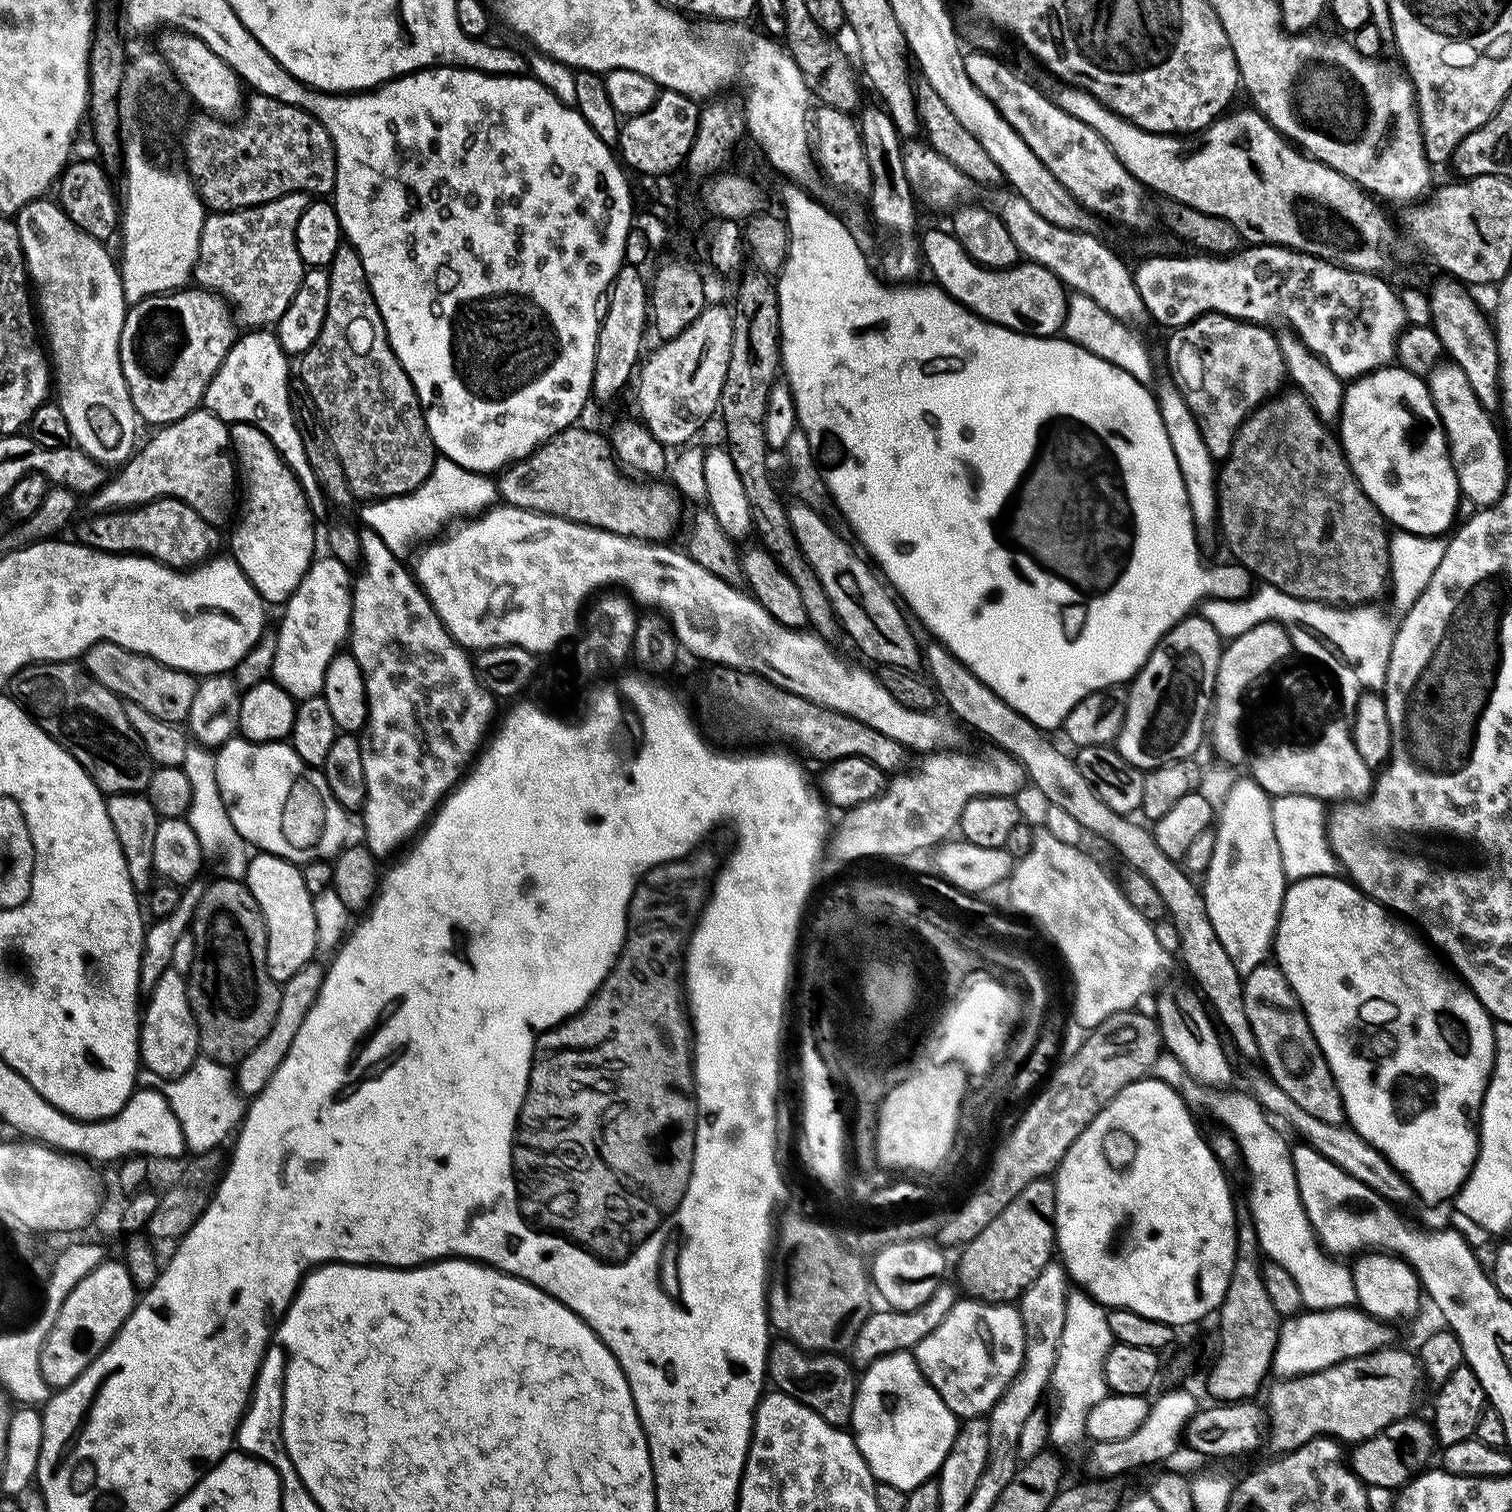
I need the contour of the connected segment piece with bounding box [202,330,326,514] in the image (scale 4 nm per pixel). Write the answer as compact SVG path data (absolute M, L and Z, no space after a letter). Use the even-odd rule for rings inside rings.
M248 330L243 333L233 344L226 354L222 366L214 374L210 386L206 386L204 391L203 407L223 420L225 424L253 424L262 434L270 438L270 442L280 452L280 457L286 462L286 466L296 476L300 483L300 489L304 492L304 497L308 499L308 507L313 513L320 514L326 508L324 492L318 486L314 478L314 470L310 470L310 462L306 462L306 450L302 450L302 434L298 434L298 426L292 417L292 405L294 403L294 392L288 388L288 356L289 353L281 346L280 337L272 330Z

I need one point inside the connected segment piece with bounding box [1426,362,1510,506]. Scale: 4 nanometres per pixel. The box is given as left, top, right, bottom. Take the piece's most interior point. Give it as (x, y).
(1474, 443)

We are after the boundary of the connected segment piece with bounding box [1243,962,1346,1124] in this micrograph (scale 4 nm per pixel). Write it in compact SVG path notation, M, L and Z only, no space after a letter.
M1265 962L1243 977L1243 982L1246 1018L1250 1018L1250 1030L1254 1030L1267 1074L1306 1114L1314 1114L1314 1118L1327 1124L1344 1124L1346 1117L1334 1074L1330 1074L1330 1066L1310 1030L1310 1022L1282 970L1275 963Z

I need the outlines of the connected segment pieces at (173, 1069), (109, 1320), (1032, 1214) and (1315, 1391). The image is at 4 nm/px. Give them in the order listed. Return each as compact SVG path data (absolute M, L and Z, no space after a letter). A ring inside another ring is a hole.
M170 967L147 993L146 1003L142 1008L139 1063L143 1067L145 1064L154 1075L161 1076L161 1081L167 1082L186 1074L186 1070L192 1068L200 1055L196 1019L188 1001L188 981L185 973Z
M105 1259L104 1262L88 1274L72 1290L69 1296L61 1302L61 1309L56 1314L56 1321L48 1332L44 1347L40 1354L42 1378L48 1383L52 1390L59 1390L70 1386L83 1374L98 1358L98 1354L106 1347L109 1342L120 1333L120 1328L124 1325L133 1308L138 1303L138 1289L136 1283L130 1278L130 1270L119 1259Z
M1051 1179L1035 1180L982 1230L974 1239L963 1245L960 1265L956 1268L955 1283L965 1297L983 1300L990 1304L1006 1304L1019 1301L1024 1291L1041 1274L1043 1267L1053 1259L1056 1243L1056 1186Z
M1387 1346L1364 1356L1350 1357L1314 1373L1277 1379L1276 1385L1268 1392L1266 1403L1266 1444L1268 1442L1276 1451L1273 1453L1292 1452L1306 1442L1321 1438L1331 1438L1355 1446L1361 1440L1368 1440L1385 1431L1396 1420L1407 1417L1413 1411L1411 1408L1416 1400L1416 1387L1422 1384L1422 1369L1415 1351L1407 1352L1404 1348L1394 1347Z

